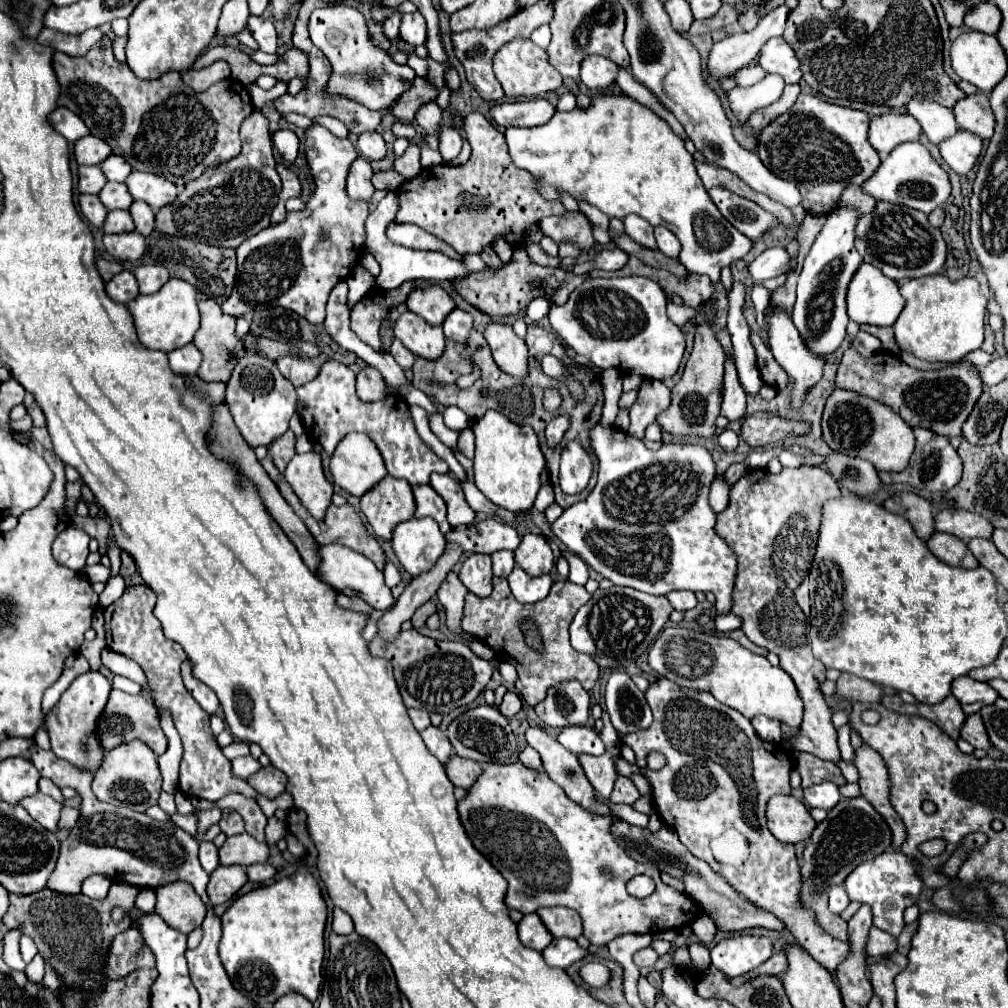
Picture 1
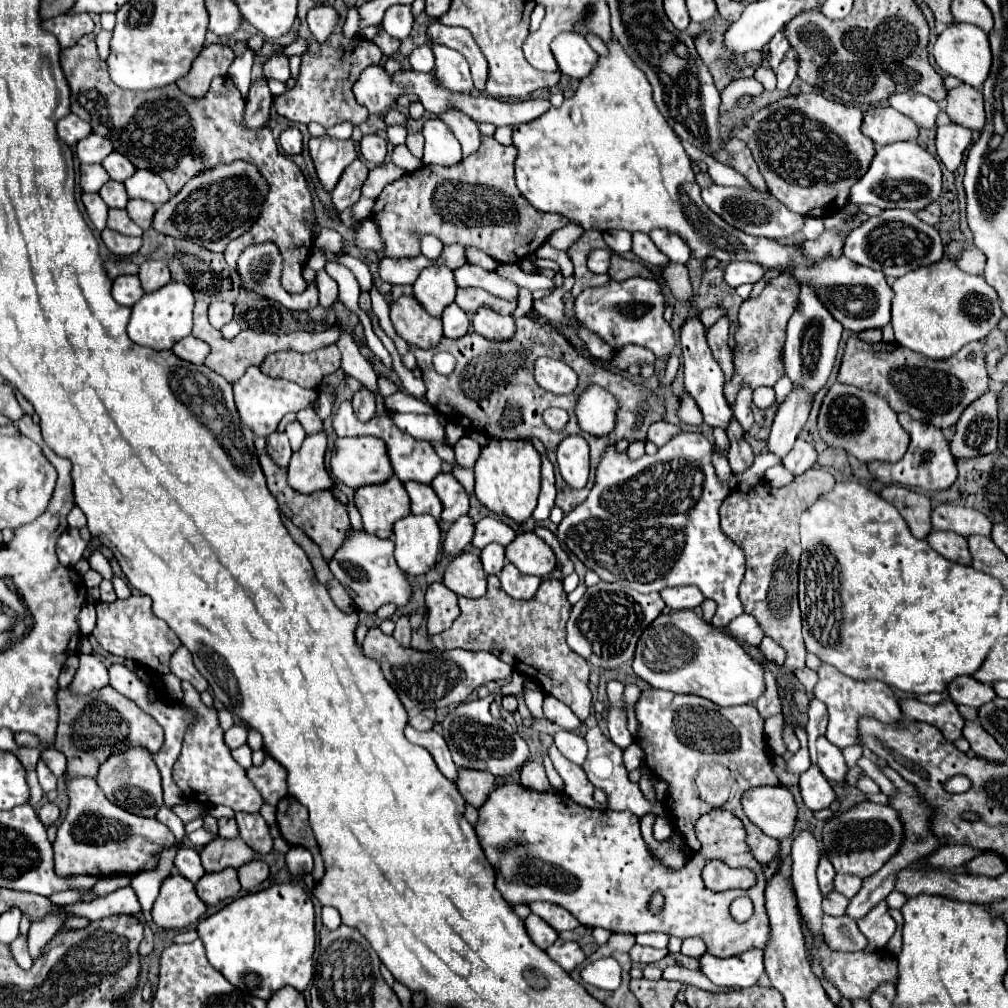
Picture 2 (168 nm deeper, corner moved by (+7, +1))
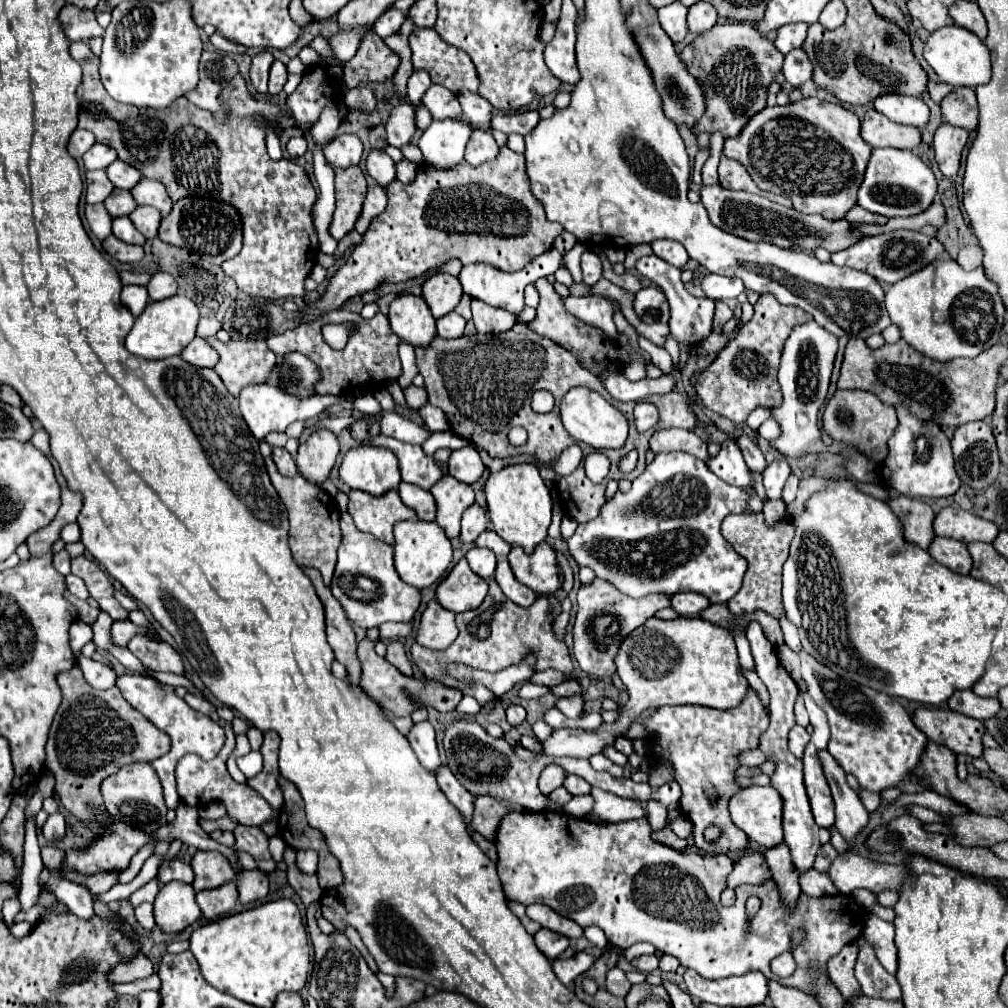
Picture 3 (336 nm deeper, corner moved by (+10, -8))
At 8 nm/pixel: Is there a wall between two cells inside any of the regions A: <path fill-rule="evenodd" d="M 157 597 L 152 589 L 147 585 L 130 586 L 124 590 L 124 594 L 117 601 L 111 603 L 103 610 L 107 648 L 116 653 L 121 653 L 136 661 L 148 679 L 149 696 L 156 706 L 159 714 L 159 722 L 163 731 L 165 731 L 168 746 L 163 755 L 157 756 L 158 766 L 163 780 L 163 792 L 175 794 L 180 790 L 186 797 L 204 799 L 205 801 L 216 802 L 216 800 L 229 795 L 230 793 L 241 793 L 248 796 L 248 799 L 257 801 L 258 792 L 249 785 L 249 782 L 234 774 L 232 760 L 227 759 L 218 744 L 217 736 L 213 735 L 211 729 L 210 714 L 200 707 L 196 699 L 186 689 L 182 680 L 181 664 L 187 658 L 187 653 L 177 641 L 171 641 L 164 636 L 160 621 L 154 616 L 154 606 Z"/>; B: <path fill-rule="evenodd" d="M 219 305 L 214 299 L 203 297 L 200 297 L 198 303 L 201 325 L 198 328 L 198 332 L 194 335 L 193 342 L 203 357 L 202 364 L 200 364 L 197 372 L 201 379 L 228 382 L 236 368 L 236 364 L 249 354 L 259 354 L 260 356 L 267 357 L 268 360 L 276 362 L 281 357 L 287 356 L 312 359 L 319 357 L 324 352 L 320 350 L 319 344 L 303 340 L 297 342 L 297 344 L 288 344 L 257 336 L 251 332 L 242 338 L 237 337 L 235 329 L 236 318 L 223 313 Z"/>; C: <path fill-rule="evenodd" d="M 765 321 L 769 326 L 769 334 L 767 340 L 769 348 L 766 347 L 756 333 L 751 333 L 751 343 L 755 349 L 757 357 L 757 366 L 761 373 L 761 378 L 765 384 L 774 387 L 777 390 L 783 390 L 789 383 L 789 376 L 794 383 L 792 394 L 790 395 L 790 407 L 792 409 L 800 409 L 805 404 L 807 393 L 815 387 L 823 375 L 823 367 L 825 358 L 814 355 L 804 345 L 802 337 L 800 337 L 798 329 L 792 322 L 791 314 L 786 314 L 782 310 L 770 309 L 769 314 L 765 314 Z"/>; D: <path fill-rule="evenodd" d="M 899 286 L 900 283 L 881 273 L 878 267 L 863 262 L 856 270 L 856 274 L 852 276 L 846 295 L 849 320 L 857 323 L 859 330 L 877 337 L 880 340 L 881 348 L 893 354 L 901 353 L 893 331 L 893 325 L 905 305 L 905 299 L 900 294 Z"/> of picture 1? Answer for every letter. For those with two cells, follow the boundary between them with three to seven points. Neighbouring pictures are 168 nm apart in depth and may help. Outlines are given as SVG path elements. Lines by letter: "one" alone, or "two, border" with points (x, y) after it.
A: two, border (157, 708), (164, 707), (171, 713), (173, 725), (182, 745), (176, 785), (179, 789)
B: one
C: two, border (769, 348), (768, 350), (772, 357), (788, 376)
D: two, border (859, 326), (865, 323), (878, 326), (892, 326)

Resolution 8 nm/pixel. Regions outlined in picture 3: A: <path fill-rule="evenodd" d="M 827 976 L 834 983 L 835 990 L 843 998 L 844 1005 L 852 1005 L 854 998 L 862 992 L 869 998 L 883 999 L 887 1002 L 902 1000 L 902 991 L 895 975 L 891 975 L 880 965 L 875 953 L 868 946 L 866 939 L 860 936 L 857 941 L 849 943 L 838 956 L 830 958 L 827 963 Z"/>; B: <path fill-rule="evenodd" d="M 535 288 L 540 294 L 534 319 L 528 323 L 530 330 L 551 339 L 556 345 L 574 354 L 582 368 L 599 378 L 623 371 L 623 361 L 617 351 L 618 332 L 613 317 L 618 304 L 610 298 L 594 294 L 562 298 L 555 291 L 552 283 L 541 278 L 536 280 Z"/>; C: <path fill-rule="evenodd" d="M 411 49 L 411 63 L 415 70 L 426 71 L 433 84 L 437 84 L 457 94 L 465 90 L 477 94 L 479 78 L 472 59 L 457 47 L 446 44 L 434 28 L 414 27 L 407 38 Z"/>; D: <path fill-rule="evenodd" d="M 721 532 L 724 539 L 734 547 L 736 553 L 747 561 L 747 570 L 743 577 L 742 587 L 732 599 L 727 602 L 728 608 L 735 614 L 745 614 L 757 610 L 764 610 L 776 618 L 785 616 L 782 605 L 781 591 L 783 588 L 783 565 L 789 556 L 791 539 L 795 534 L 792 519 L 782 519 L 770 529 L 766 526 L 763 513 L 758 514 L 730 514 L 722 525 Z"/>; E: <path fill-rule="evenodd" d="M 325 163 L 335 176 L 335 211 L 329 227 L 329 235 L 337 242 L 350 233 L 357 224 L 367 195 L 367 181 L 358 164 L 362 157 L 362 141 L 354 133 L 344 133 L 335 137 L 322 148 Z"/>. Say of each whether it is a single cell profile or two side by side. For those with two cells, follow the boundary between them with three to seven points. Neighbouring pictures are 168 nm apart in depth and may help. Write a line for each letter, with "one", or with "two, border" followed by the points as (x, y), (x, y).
A: two, border (855, 941), (859, 951), (854, 964), (854, 976), (863, 991)
B: two, border (563, 298), (562, 301), (569, 312), (597, 326), (615, 343)
C: one
D: one
E: two, border (325, 160), (342, 167), (352, 164), (357, 165)

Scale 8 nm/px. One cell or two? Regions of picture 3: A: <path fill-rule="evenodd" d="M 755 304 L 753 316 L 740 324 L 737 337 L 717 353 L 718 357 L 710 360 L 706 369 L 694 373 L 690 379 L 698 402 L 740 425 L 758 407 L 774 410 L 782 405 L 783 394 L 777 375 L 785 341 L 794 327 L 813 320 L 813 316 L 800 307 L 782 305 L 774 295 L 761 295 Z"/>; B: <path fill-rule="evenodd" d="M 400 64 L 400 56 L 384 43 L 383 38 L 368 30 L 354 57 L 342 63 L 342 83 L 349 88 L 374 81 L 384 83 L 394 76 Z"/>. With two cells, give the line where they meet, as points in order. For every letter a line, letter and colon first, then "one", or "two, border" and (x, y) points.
A: one
B: one

